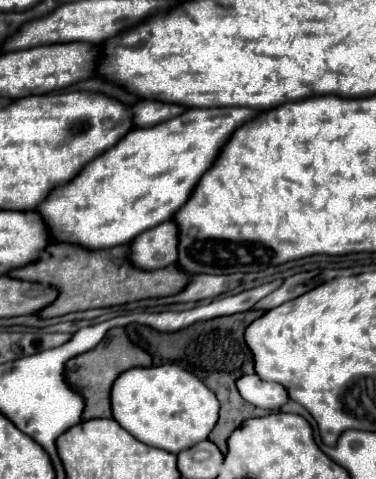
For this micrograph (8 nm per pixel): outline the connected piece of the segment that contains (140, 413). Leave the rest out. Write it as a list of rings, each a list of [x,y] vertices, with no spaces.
[[[178,364],[130,368],[122,372],[112,386],[110,400],[114,420],[118,420],[122,428],[140,442],[174,454],[206,440],[218,422],[220,410],[216,394],[198,376]]]

